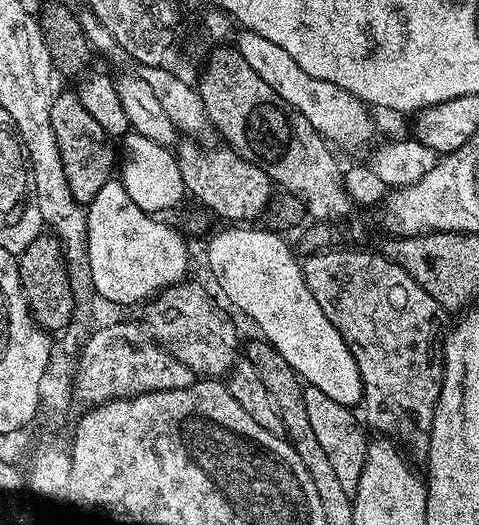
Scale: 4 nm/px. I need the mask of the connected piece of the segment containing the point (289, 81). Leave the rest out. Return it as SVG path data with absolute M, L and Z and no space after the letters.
M241 30L239 34L234 39L234 46L242 61L246 61L246 65L250 65L250 69L254 69L254 73L258 73L258 77L262 77L262 81L266 81L266 85L270 85L270 89L274 89L274 93L282 97L282 101L294 105L294 109L298 109L331 146L338 149L340 147L348 153L356 153L371 143L374 137L374 121L367 104L333 82L311 77L294 56L282 49L282 45L274 45L274 41L258 37L258 33L253 31Z

